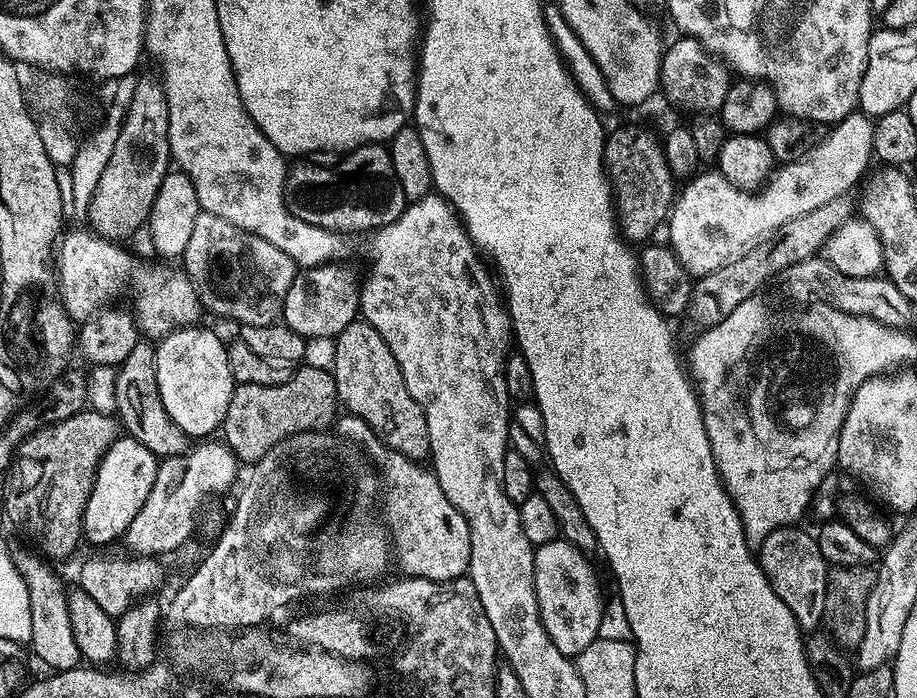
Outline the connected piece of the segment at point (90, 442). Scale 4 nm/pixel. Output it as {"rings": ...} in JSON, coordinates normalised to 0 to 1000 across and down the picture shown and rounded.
{"rings":[[[93,587],[49,612],[22,636],[15,655],[15,681],[3,695],[4,734],[53,804],[72,801],[89,779],[92,732],[105,670],[128,628],[125,595]]]}

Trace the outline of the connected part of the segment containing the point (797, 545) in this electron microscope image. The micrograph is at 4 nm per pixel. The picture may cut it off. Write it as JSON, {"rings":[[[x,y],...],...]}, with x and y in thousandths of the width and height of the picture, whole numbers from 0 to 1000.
{"rings":[[[872,754],[848,756],[827,787],[829,814],[835,822],[844,851],[862,868],[862,880],[878,907],[884,908],[895,898],[899,885],[899,858],[905,809],[896,799],[896,788],[883,761],[876,762]]]}

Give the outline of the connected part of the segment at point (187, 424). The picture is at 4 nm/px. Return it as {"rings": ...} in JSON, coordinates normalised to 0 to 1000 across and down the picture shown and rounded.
{"rings":[[[218,468],[193,470],[170,493],[172,564],[177,564],[177,582],[181,582],[181,593],[185,593],[207,628],[230,626],[227,623],[243,609],[255,554],[245,489],[240,489],[229,471]]]}

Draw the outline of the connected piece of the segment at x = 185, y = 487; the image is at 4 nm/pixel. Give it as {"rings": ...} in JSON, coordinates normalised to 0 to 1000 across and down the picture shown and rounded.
{"rings":[[[218,633],[193,653],[180,653],[170,672],[170,689],[146,748],[135,761],[133,779],[141,792],[150,797],[179,799],[182,791],[192,791],[209,768],[214,756],[214,732],[234,699],[249,699],[257,688],[260,660],[253,643],[243,633]]]}

